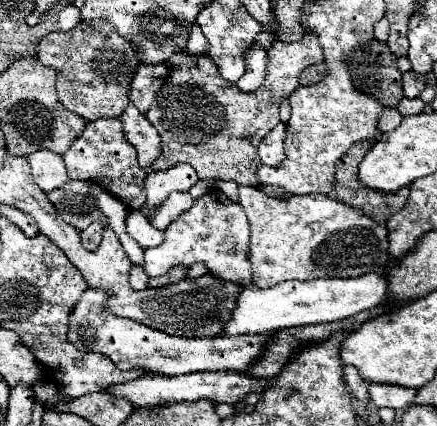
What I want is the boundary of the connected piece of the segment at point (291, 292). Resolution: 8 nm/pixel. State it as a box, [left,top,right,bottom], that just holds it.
[225,272,387,334]

